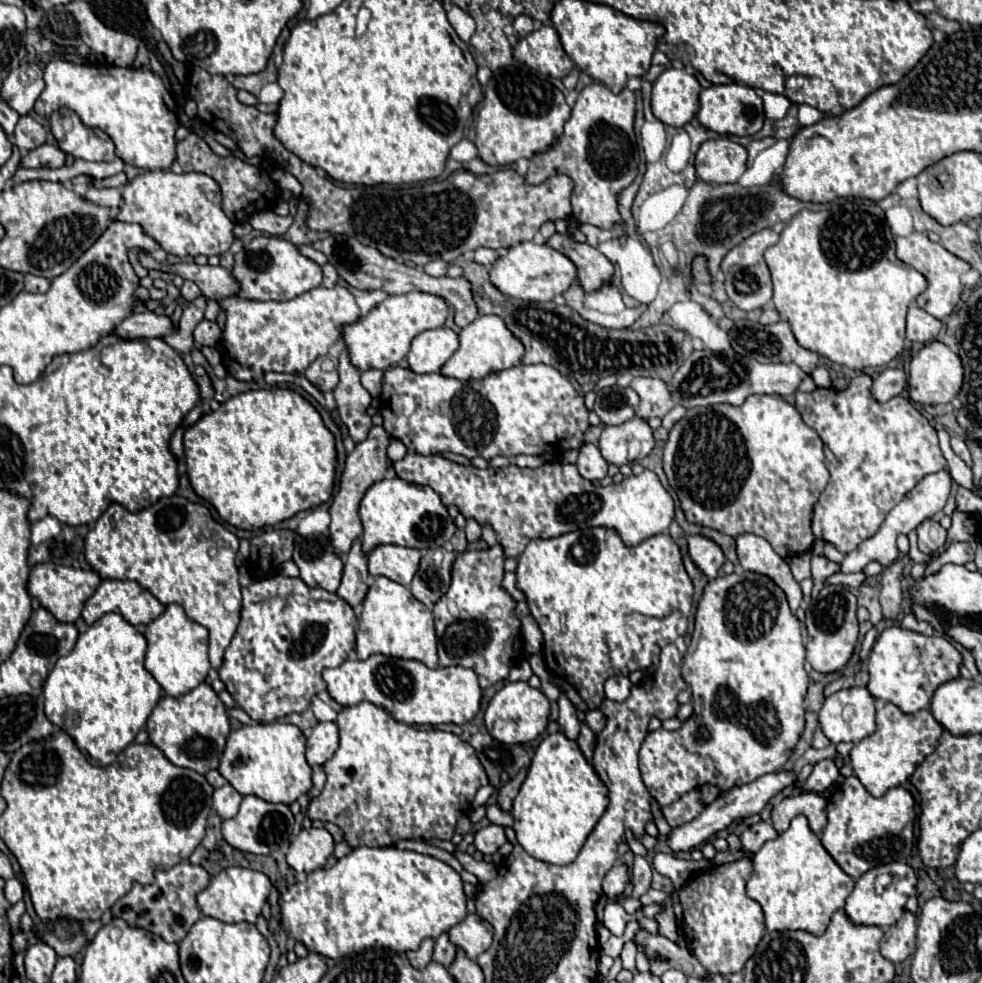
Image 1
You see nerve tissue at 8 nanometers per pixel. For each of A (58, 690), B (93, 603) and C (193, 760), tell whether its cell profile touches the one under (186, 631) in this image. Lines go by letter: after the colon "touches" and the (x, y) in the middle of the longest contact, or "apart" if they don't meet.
A: touches (144, 665)
B: touches (155, 618)
C: touches (184, 693)

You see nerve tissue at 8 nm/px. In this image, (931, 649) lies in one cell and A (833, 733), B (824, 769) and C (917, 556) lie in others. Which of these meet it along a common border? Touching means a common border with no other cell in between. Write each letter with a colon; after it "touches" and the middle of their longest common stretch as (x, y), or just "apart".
A: touches (871, 694)
B: apart
C: apart

